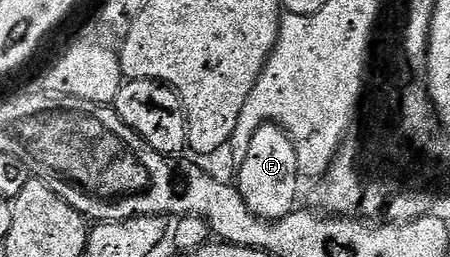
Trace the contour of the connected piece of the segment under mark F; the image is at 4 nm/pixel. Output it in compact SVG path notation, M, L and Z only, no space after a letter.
M262 125L246 145L246 157L238 165L236 188L248 203L248 211L266 221L278 221L295 212L300 174L296 163L296 147L279 125Z

